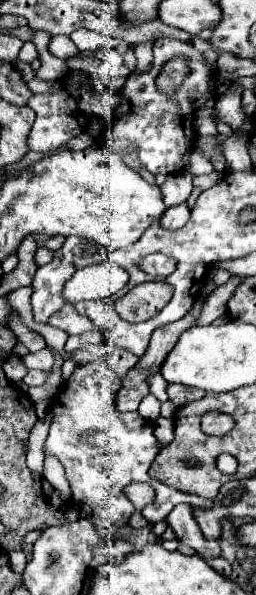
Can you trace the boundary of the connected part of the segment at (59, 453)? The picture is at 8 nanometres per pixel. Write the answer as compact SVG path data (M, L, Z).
M96 362L96 364L80 364L76 366L74 374L64 382L62 390L50 400L50 414L52 414L52 424L50 424L50 434L44 442L44 454L50 454L54 458L60 460L60 464L66 470L66 478L72 486L72 500L78 504L78 508L82 512L88 514L88 518L100 526L100 528L118 528L122 524L128 522L128 518L134 514L134 506L132 502L126 498L124 494L124 486L132 484L132 482L146 482L154 488L156 496L150 504L146 504L142 508L142 516L154 524L164 520L170 510L180 504L194 504L198 508L210 508L212 500L200 498L200 496L192 496L192 494L184 494L178 492L154 478L150 478L148 468L154 462L156 454L158 454L158 442L152 434L152 422L144 420L140 414L134 412L118 412L114 406L114 392L120 388L120 378L118 374L112 372L112 368L104 362Z

